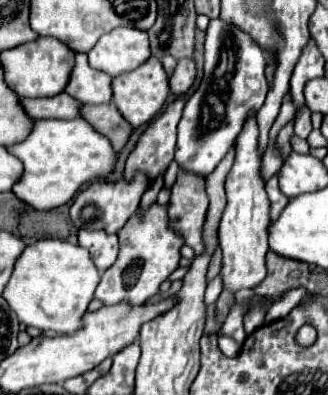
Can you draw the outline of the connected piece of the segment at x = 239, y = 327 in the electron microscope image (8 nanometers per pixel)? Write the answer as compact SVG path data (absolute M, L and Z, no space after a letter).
M233 304L233 306L231 306L231 312L229 312L227 320L223 322L223 326L219 328L217 336L229 336L229 338L233 338L237 344L241 344L241 342L247 338L245 330L243 330L243 314L245 314L245 310L247 310L247 308Z

